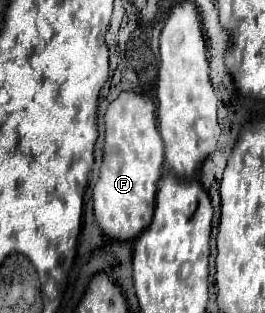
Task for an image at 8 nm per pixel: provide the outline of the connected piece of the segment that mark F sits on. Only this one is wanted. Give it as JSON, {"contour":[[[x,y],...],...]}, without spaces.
{"contour":[[[122,92],[106,116],[104,162],[94,186],[94,216],[104,234],[116,240],[136,238],[152,220],[156,184],[164,174],[164,144],[156,126],[154,102],[136,92]]]}

